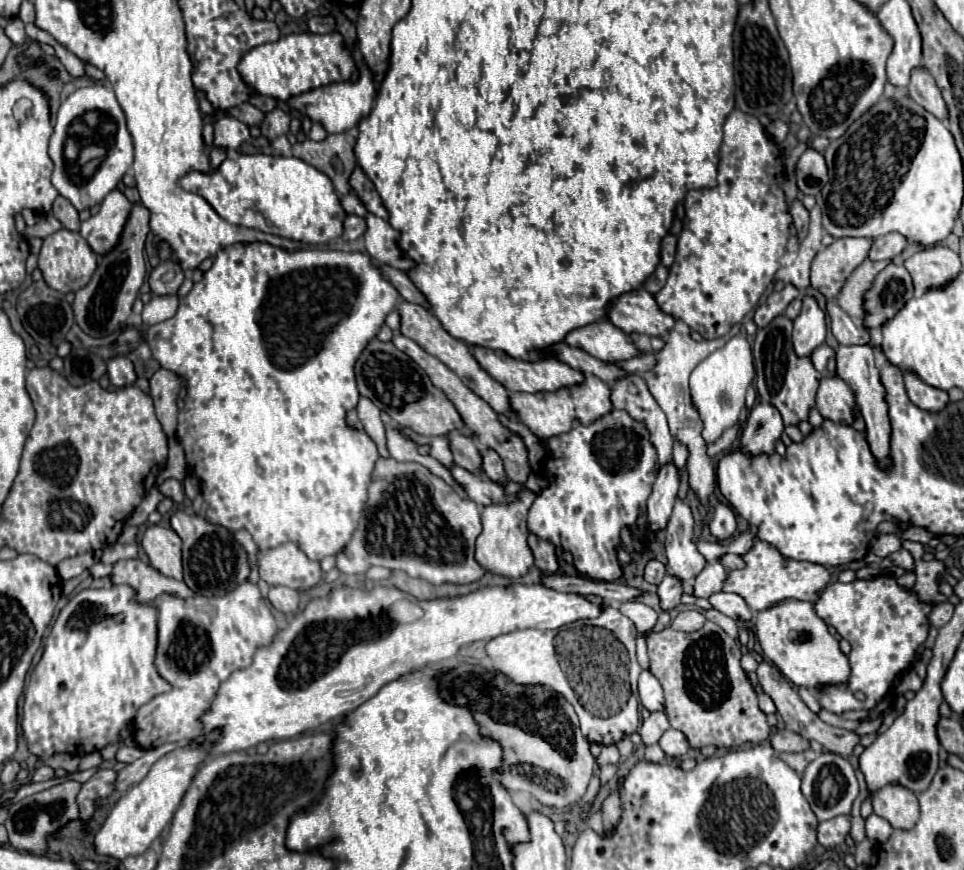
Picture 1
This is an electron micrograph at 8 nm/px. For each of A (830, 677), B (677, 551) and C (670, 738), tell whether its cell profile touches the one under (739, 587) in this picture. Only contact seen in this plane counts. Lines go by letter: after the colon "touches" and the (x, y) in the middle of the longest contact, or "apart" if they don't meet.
A: touches (783, 600)
B: apart
C: apart

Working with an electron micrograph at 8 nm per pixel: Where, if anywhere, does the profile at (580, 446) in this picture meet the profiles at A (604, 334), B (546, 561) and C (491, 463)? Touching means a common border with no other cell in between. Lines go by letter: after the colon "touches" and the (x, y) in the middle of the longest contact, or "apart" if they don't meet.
A: apart
B: touches (546, 539)
C: apart

